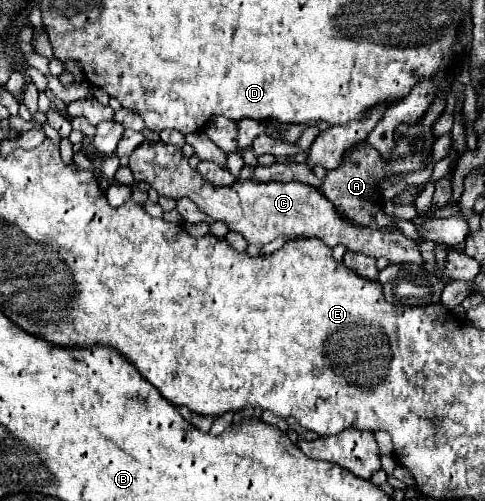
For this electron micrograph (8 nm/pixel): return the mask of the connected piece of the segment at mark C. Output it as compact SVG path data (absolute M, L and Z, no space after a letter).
M145 141L141 147L137 147L131 157L129 157L129 167L133 171L135 183L145 181L151 187L157 189L159 195L165 197L173 197L173 199L181 199L181 197L189 197L193 199L199 209L203 209L209 217L213 217L215 221L227 221L231 231L241 233L249 243L257 243L257 245L265 245L269 241L273 241L279 235L289 235L289 237L319 237L325 245L329 247L337 247L337 245L345 245L349 251L355 253L365 253L371 257L387 257L391 263L417 263L421 265L421 253L419 253L419 245L415 241L411 241L409 237L405 237L401 231L395 233L385 233L381 229L371 229L371 227L363 227L363 225L353 225L343 221L337 213L335 207L313 187L305 185L305 183L259 183L255 179L247 179L247 181L235 181L229 187L215 187L211 183L207 183L199 171L191 169L187 163L187 157L183 157L181 149L175 145L165 145L165 143L155 143L155 141Z

